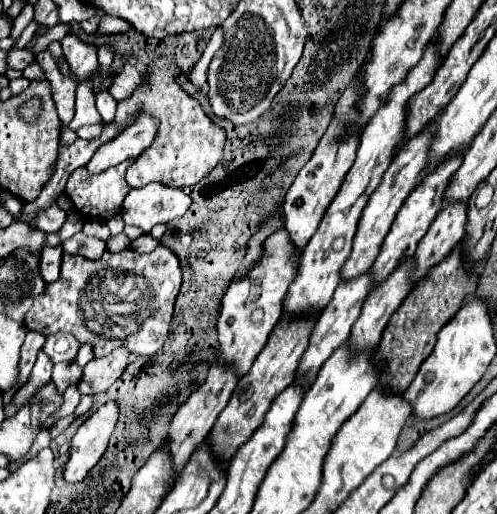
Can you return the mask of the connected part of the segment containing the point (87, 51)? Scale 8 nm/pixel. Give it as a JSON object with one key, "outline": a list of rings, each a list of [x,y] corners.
{"outline":[[[69,34],[61,40],[61,46],[63,46],[63,56],[69,64],[73,80],[77,80],[77,82],[89,80],[99,66],[97,64],[97,48],[85,44],[79,38],[69,36]]]}

